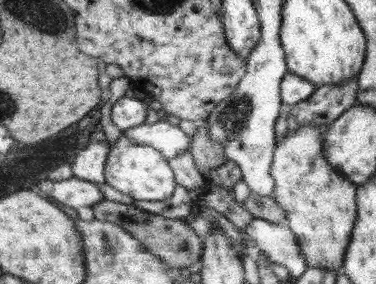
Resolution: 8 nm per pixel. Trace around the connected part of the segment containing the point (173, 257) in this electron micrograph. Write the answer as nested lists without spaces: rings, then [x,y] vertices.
[[[103,199],[101,203],[95,203],[91,208],[95,219],[119,224],[125,231],[130,232],[133,237],[139,240],[153,255],[164,260],[169,267],[189,268],[190,265],[201,260],[201,255],[204,253],[202,237],[199,237],[195,230],[185,222],[185,218],[169,219],[159,214],[141,210],[134,206],[132,202],[126,204],[109,201],[108,199]]]

